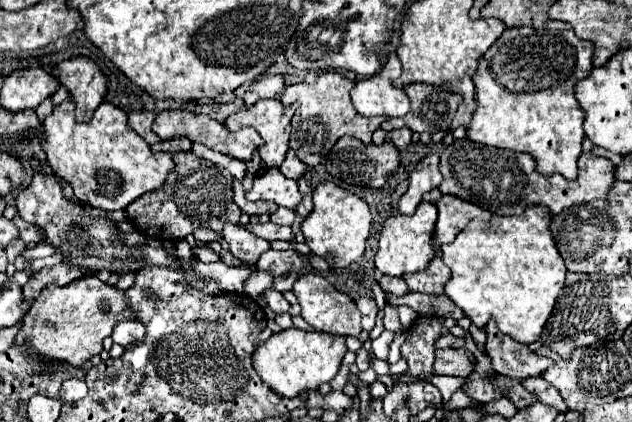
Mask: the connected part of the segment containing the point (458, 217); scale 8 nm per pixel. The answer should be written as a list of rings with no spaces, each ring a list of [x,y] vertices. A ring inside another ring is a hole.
[[[442,196],[438,202],[438,222],[436,222],[436,234],[434,234],[434,246],[440,256],[440,246],[444,242],[452,242],[456,234],[474,218],[474,216],[486,216],[486,210],[480,206],[474,206],[472,202],[460,202],[460,198]]]

